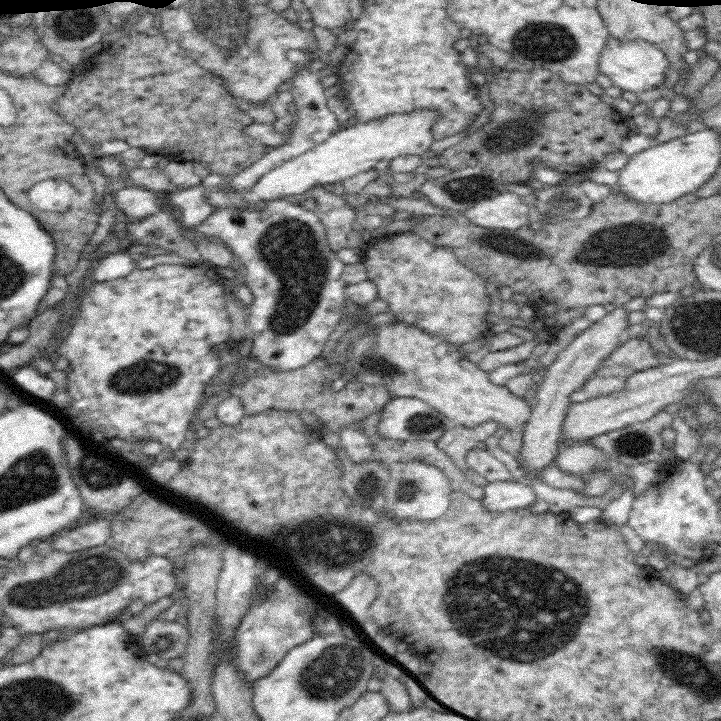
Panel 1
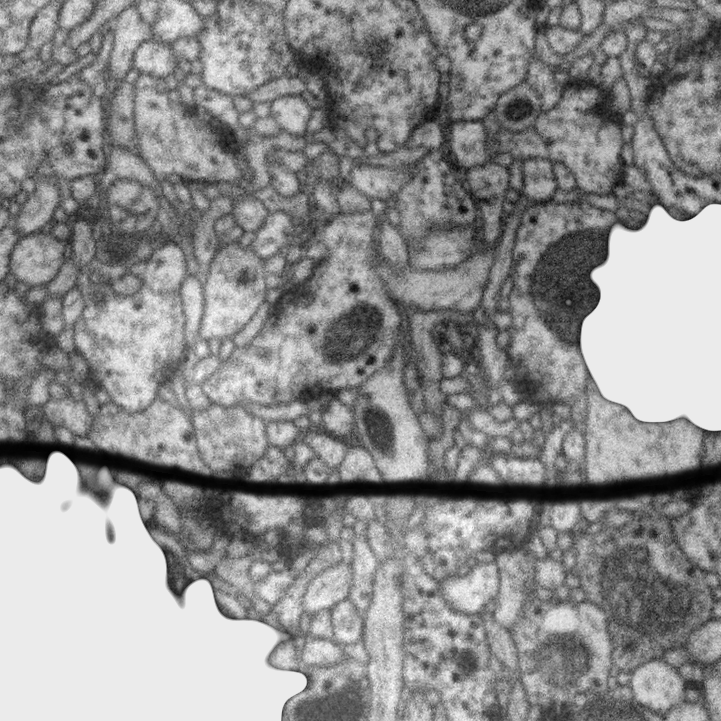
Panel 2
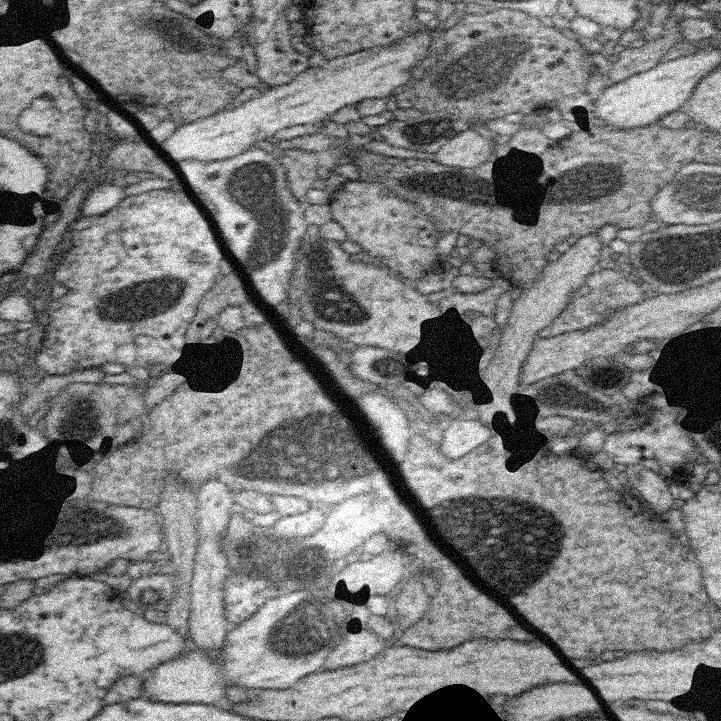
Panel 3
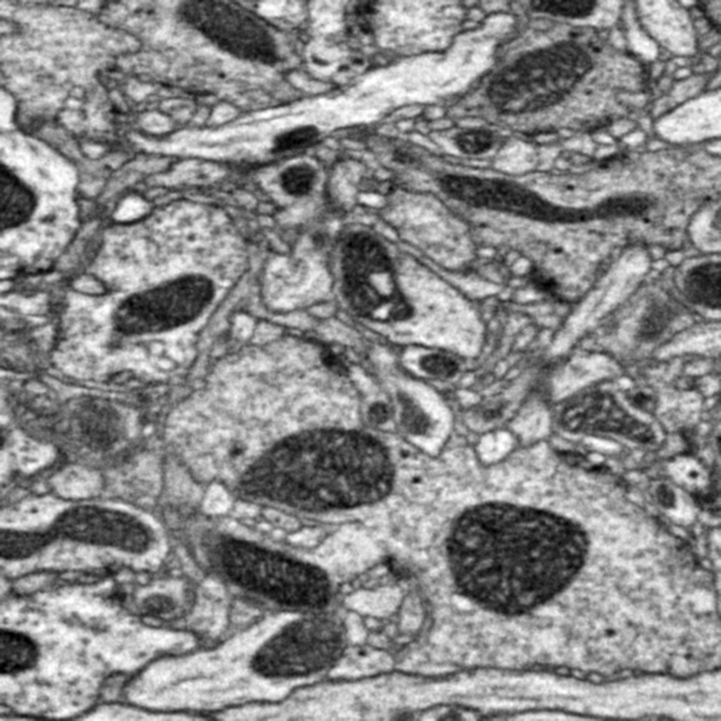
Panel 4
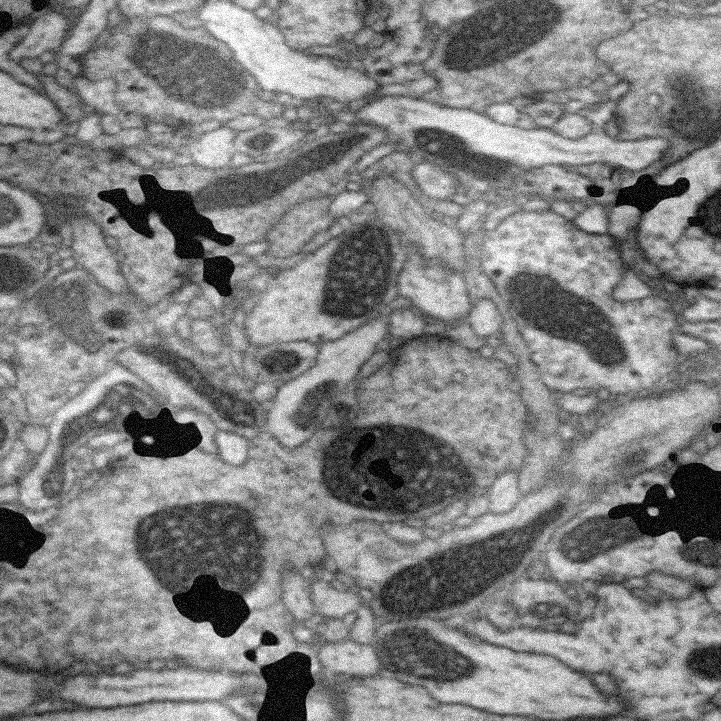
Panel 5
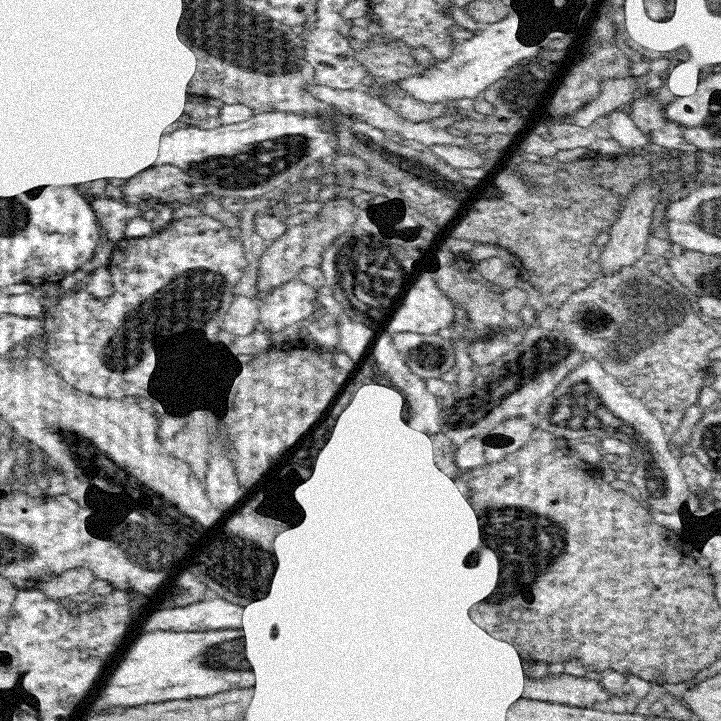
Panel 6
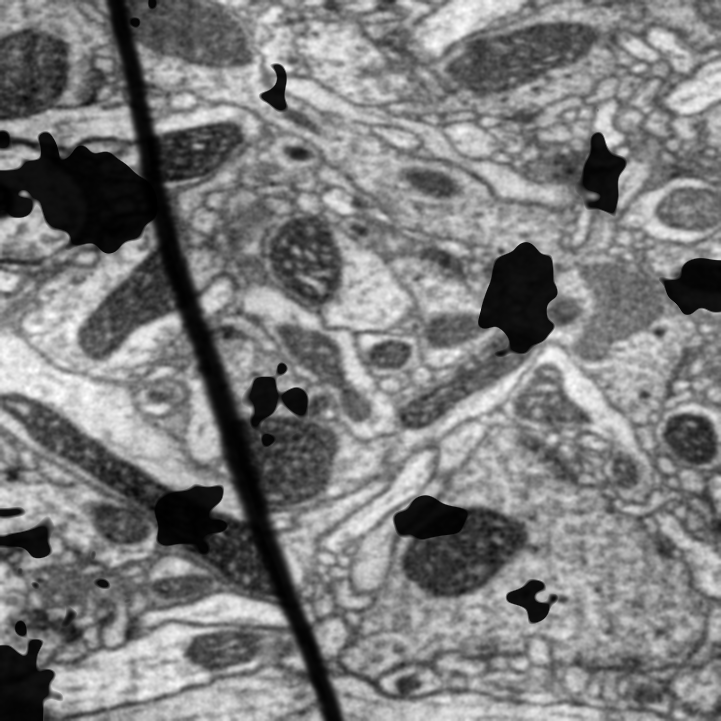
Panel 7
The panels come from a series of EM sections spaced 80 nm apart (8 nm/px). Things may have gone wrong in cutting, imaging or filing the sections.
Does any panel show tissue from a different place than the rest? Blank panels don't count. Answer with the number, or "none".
2

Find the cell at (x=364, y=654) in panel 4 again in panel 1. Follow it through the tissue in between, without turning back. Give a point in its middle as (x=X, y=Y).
(x=372, y=707)

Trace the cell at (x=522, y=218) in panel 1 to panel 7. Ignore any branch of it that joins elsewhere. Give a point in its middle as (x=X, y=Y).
(x=469, y=138)

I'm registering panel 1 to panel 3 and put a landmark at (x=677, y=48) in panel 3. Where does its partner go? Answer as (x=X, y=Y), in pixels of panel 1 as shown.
(x=711, y=115)

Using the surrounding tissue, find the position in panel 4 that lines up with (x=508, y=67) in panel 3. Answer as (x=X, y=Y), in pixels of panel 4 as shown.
(x=563, y=82)

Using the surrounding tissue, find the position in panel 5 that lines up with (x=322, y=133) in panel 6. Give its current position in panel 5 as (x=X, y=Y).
(x=413, y=129)

